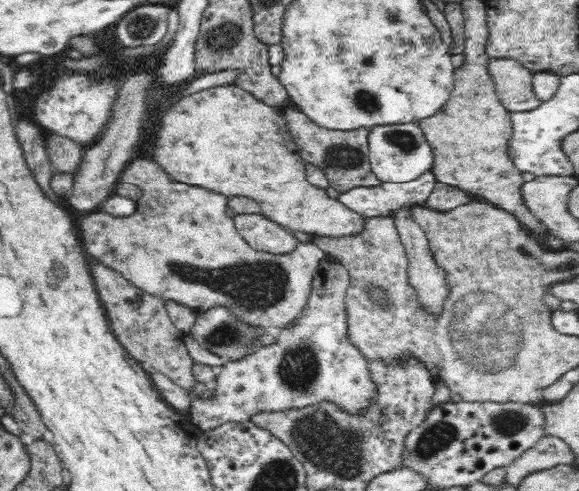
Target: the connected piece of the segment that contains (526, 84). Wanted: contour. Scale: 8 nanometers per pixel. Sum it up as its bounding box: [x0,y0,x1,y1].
[487,58,542,113]

